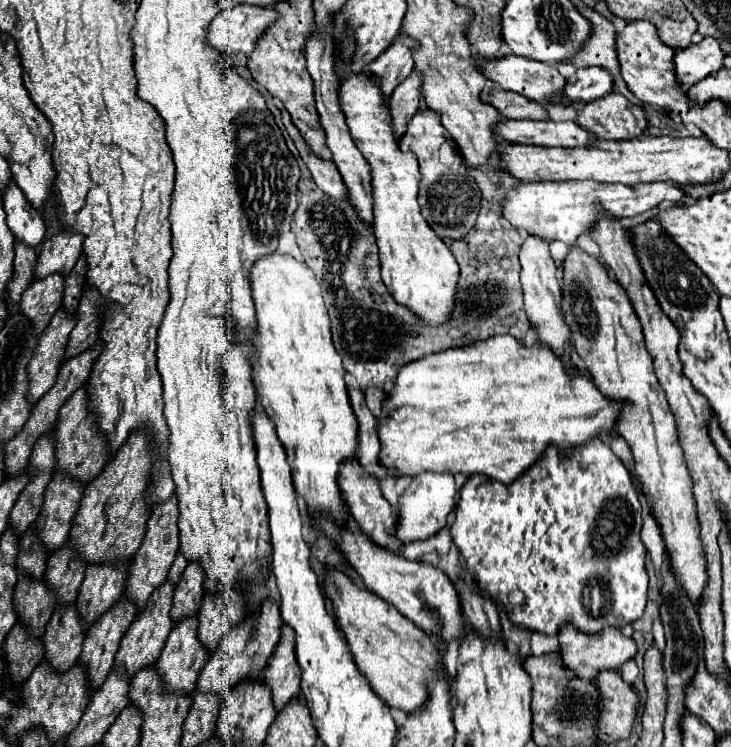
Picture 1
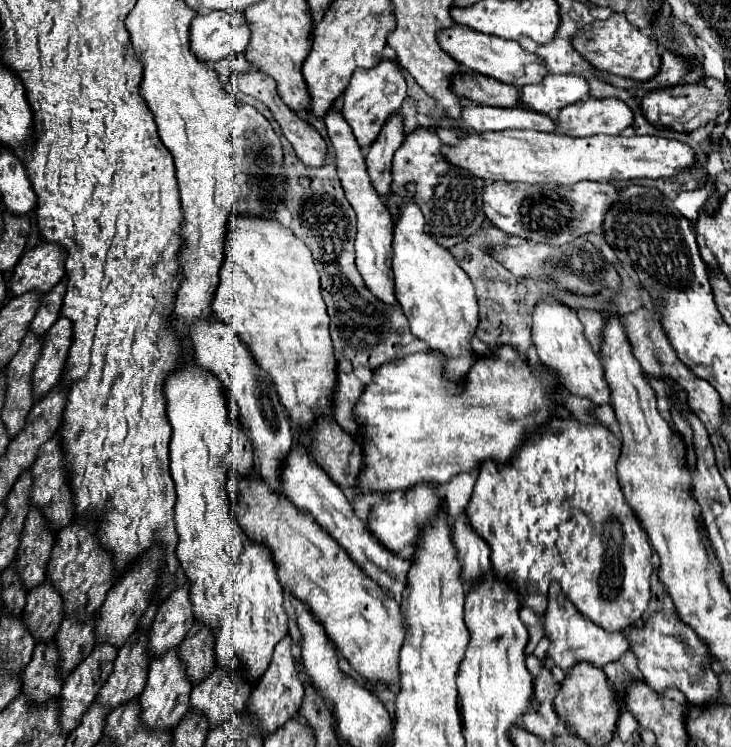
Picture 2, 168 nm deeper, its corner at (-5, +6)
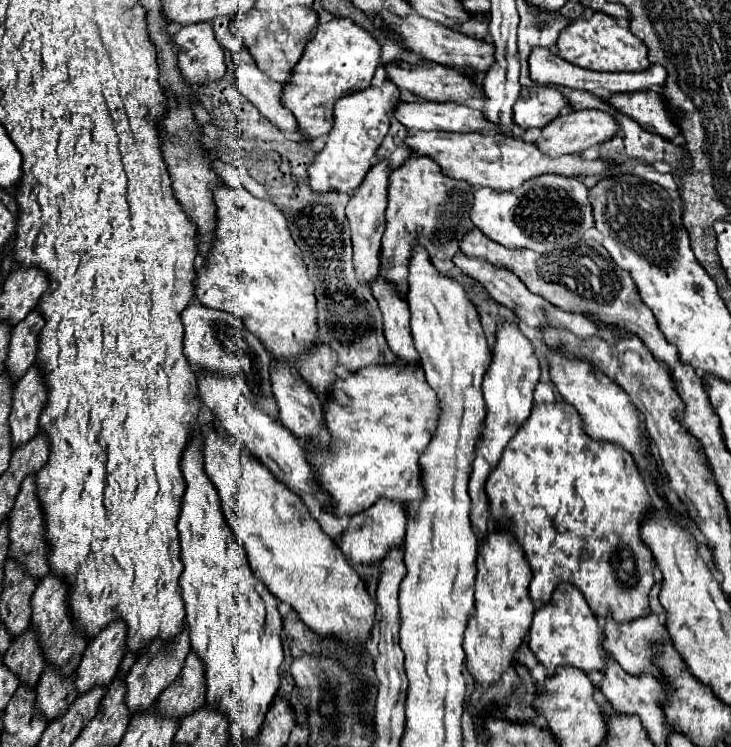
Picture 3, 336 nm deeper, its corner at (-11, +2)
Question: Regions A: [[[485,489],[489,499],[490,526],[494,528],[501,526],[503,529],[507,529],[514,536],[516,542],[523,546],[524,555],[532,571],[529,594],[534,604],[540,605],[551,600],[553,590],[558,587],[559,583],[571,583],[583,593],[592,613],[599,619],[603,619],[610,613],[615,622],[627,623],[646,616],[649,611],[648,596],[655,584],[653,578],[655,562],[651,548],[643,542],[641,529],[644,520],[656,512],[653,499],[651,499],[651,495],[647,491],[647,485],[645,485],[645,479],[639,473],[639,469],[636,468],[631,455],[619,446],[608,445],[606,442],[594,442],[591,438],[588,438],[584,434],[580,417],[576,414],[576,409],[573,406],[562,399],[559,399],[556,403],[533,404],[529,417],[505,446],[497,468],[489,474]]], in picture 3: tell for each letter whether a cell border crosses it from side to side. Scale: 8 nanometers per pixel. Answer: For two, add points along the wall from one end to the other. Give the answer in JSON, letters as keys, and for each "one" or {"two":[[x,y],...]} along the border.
{"A":"one"}

